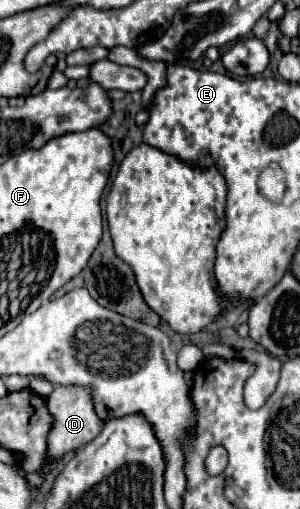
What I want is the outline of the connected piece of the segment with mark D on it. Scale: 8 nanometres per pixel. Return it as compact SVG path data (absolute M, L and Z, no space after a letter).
M55 386L53 394L47 398L47 408L49 408L49 414L53 416L53 424L47 434L45 466L55 462L57 458L61 458L65 452L85 446L103 428L103 422L97 418L97 414L93 412L93 406L91 406L91 390L83 390L79 386Z

